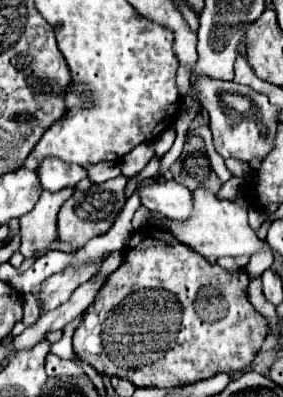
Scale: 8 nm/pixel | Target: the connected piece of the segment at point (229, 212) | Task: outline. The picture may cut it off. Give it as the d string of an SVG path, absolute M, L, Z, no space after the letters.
M195 190L193 192L193 218L185 224L177 224L177 222L169 222L167 218L161 218L161 214L157 214L159 222L171 230L175 234L175 238L183 244L189 244L191 248L195 248L199 254L203 254L205 258L209 256L253 256L257 252L261 252L261 248L267 244L263 240L257 238L257 234L253 232L253 228L247 222L247 210L235 202L229 200L217 200L217 196L209 190Z

